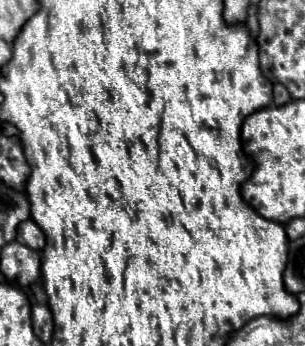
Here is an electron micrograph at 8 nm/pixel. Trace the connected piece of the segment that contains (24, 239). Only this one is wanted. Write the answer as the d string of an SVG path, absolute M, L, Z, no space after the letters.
M31 218L19 224L17 240L21 244L33 248L33 250L43 250L43 246L45 246L45 234L43 234L43 230Z

